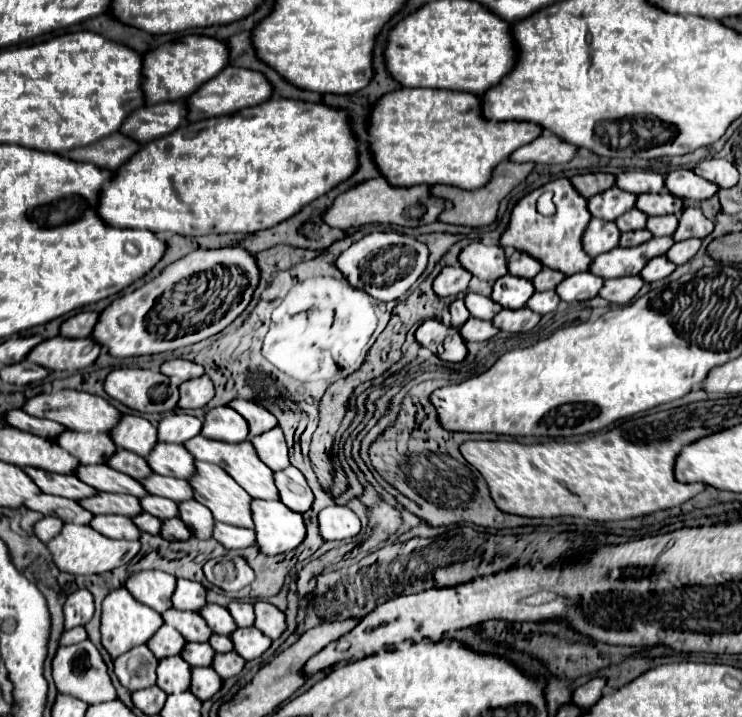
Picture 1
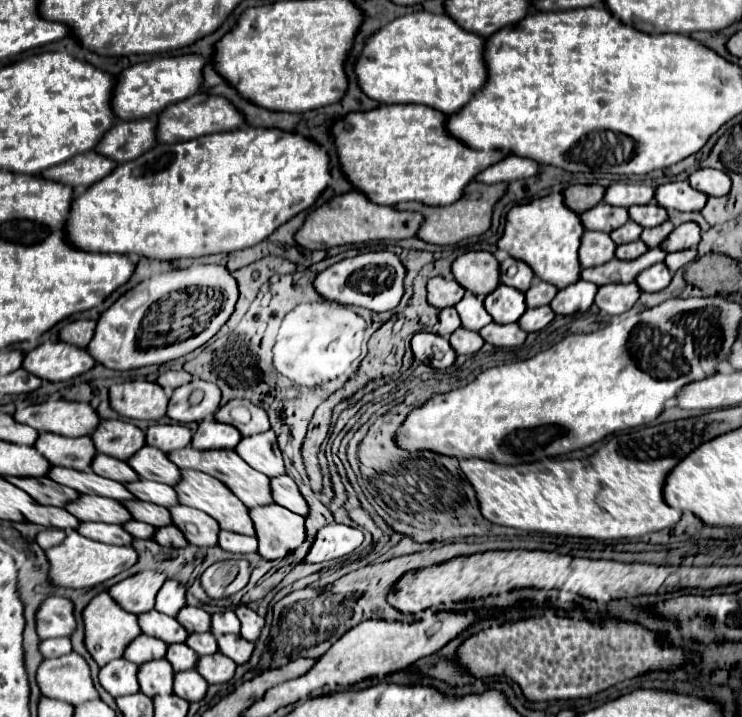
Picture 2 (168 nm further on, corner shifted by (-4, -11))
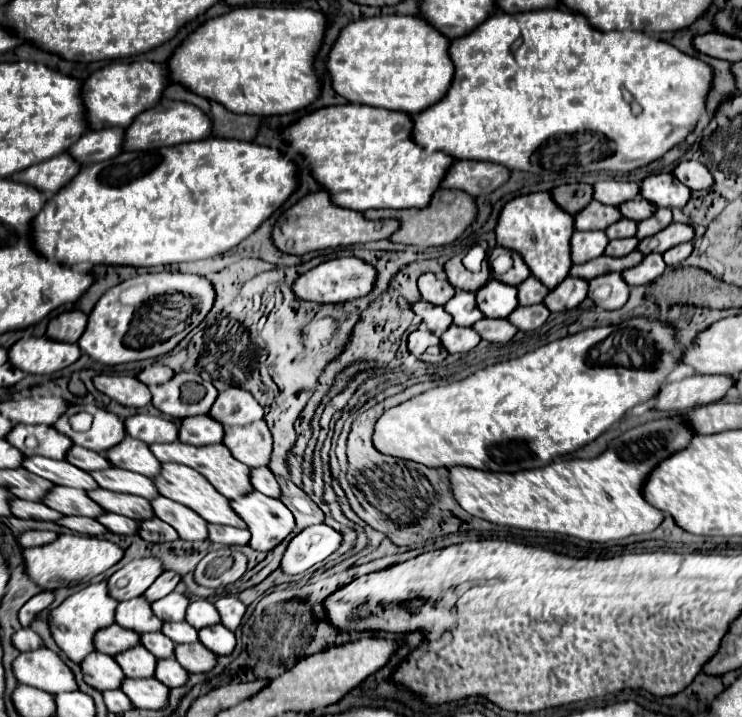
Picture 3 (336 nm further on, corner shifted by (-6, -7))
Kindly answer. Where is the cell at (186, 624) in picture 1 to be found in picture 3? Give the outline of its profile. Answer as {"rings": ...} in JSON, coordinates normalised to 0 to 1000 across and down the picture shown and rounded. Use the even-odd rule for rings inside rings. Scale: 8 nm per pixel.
{"rings":[[[195,833],[163,838],[158,847],[158,872],[187,883],[204,883],[220,877],[220,866],[209,863],[204,841]]]}

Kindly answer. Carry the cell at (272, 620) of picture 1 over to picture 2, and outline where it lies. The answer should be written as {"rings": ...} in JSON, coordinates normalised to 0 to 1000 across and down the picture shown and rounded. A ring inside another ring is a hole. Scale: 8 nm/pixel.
{"rings":[[[322,844],[322,847],[317,847],[314,849],[317,852],[317,858],[322,861],[322,866],[325,866],[325,880],[322,880],[322,886],[327,888],[327,891],[333,891],[333,894],[344,894],[346,888],[349,888],[349,883],[352,883],[352,874],[354,874],[354,861],[349,861],[341,849],[336,849],[336,847],[330,847],[330,844]]]}

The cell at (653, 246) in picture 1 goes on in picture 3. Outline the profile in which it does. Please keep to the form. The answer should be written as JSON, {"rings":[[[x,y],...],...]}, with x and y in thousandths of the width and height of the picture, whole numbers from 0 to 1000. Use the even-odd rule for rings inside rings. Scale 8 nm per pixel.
{"rings":[[[853,350],[853,353],[842,356],[842,358],[818,358],[818,356],[810,356],[805,361],[796,361],[794,367],[772,370],[770,378],[767,378],[767,384],[770,386],[786,386],[786,389],[796,392],[796,389],[802,389],[807,384],[815,384],[815,381],[826,381],[826,378],[840,381],[842,375],[861,370],[867,364],[867,358],[869,356],[864,350]]]}

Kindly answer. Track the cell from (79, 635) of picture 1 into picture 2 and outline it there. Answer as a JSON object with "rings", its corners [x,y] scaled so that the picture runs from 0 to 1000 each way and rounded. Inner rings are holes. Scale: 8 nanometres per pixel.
{"rings":[[[90,888],[61,891],[61,894],[55,894],[53,900],[55,900],[55,902],[53,902],[53,905],[55,905],[55,914],[58,914],[61,919],[66,919],[66,916],[82,916],[82,914],[96,911],[96,897],[93,897]]]}

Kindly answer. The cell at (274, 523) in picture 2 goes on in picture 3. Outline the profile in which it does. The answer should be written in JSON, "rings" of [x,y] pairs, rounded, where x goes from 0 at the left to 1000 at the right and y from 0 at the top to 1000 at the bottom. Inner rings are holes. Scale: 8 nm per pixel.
{"rings":[[[349,685],[311,699],[311,707],[336,732],[341,746],[336,760],[344,768],[365,768],[398,738],[398,721],[392,713],[376,696],[360,693]]]}

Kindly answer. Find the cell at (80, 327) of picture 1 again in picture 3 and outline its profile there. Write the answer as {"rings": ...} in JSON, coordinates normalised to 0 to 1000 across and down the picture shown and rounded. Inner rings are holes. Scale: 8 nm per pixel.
{"rings":[[[90,434],[66,448],[63,470],[88,478],[104,478],[115,456],[117,456],[117,439],[112,434]]]}

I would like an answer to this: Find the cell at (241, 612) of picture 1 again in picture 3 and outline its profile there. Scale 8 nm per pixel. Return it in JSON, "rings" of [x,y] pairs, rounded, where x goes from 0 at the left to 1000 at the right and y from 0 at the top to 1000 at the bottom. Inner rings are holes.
{"rings":[[[279,835],[260,838],[252,849],[252,869],[257,869],[263,877],[284,874],[295,869],[295,852],[290,852],[290,844],[282,841]]]}

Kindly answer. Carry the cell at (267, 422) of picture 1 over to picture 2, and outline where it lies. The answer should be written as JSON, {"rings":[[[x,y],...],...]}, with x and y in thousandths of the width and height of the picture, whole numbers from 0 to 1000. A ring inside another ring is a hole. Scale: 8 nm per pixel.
{"rings":[[[311,556],[290,573],[290,584],[306,593],[314,593],[327,609],[354,604],[365,598],[360,576],[354,568],[333,556]]]}

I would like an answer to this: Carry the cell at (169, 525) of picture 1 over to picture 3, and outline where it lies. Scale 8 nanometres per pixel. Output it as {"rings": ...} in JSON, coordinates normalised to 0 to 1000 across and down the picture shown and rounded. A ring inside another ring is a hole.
{"rings":[[[206,721],[206,724],[201,724],[201,727],[190,727],[190,729],[187,729],[187,746],[190,746],[195,755],[204,755],[204,757],[236,755],[236,752],[241,749],[239,741],[236,741],[228,729],[222,729],[222,727],[212,724],[212,721]]]}

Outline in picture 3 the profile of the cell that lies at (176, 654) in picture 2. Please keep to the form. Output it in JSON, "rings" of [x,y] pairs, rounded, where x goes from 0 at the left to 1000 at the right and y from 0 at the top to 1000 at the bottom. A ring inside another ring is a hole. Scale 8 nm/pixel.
{"rings":[[[193,883],[190,900],[201,905],[212,919],[230,919],[236,916],[236,897],[225,891],[220,883]]]}

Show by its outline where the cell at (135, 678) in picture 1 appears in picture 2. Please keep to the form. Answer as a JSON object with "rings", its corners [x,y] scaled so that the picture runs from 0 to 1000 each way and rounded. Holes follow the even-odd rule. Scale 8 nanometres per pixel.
{"rings":[[[152,919],[133,933],[133,953],[152,972],[179,969],[187,964],[185,927],[168,919]]]}

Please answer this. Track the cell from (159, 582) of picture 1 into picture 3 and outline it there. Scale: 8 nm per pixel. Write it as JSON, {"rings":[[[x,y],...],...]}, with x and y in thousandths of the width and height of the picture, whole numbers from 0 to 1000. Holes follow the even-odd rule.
{"rings":[[[209,777],[182,780],[150,802],[150,808],[144,810],[147,827],[158,838],[190,833],[217,799],[220,788],[214,785],[214,780]]]}

